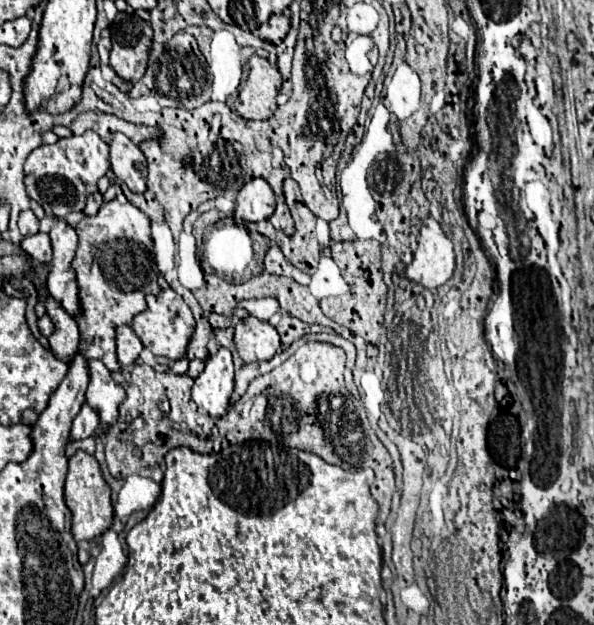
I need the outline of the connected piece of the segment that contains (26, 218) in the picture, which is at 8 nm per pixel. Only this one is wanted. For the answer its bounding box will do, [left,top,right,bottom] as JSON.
[19,210,39,236]

